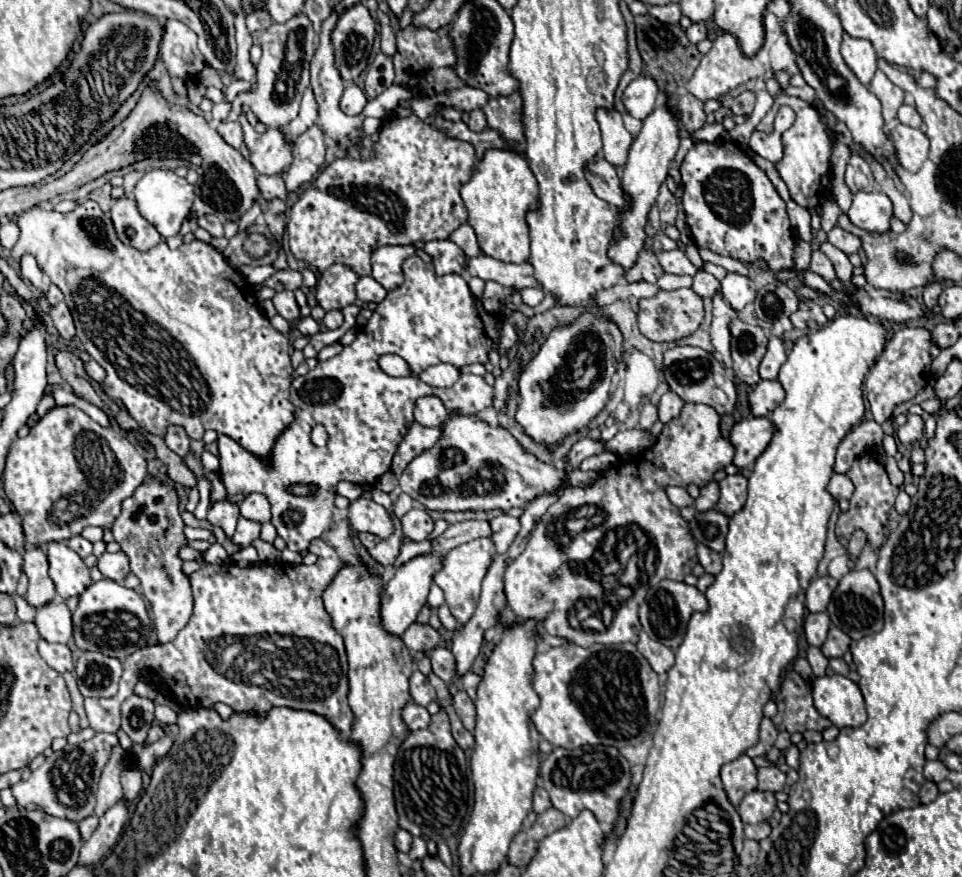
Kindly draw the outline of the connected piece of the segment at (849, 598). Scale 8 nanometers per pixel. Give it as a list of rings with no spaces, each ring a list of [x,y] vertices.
[[[849,570],[839,580],[839,586],[835,588],[831,602],[827,606],[827,614],[831,622],[853,640],[879,632],[883,628],[883,600],[875,576],[869,570]]]

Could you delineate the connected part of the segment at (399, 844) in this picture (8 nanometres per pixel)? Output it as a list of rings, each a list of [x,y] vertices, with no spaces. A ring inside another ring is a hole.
[[[399,828],[399,830],[395,832],[395,848],[397,848],[397,850],[407,852],[409,846],[411,846],[411,840],[413,840],[413,836],[411,836],[407,830]]]

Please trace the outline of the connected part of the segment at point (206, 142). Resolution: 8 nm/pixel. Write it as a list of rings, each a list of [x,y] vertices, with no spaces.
[[[147,88],[127,120],[123,120],[103,142],[93,144],[77,166],[67,172],[63,178],[45,184],[51,198],[71,192],[111,170],[123,168],[145,156],[151,158],[183,158],[187,162],[199,162],[197,166],[197,198],[191,210],[191,216],[199,218],[201,214],[215,214],[221,220],[239,220],[239,214],[245,212],[261,198],[257,188],[257,172],[249,160],[245,160],[239,150],[231,148],[215,130],[209,128],[203,116],[197,116],[189,110],[173,110],[165,100]]]

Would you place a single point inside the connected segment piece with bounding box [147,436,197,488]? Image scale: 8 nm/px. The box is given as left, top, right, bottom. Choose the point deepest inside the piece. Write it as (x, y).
(178, 472)

